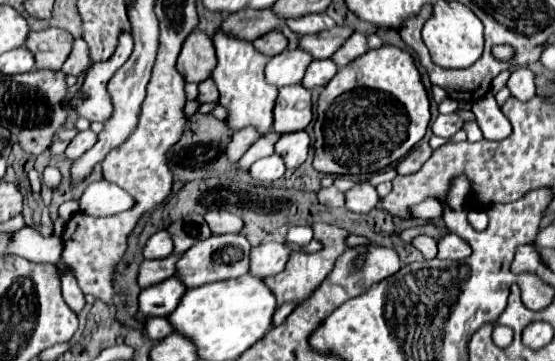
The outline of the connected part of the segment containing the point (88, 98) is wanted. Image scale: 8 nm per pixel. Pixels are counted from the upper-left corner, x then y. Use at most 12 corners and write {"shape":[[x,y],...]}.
{"shape":[[120,33],[112,57],[88,67],[70,109],[104,123],[106,83],[126,63],[132,35]]}

